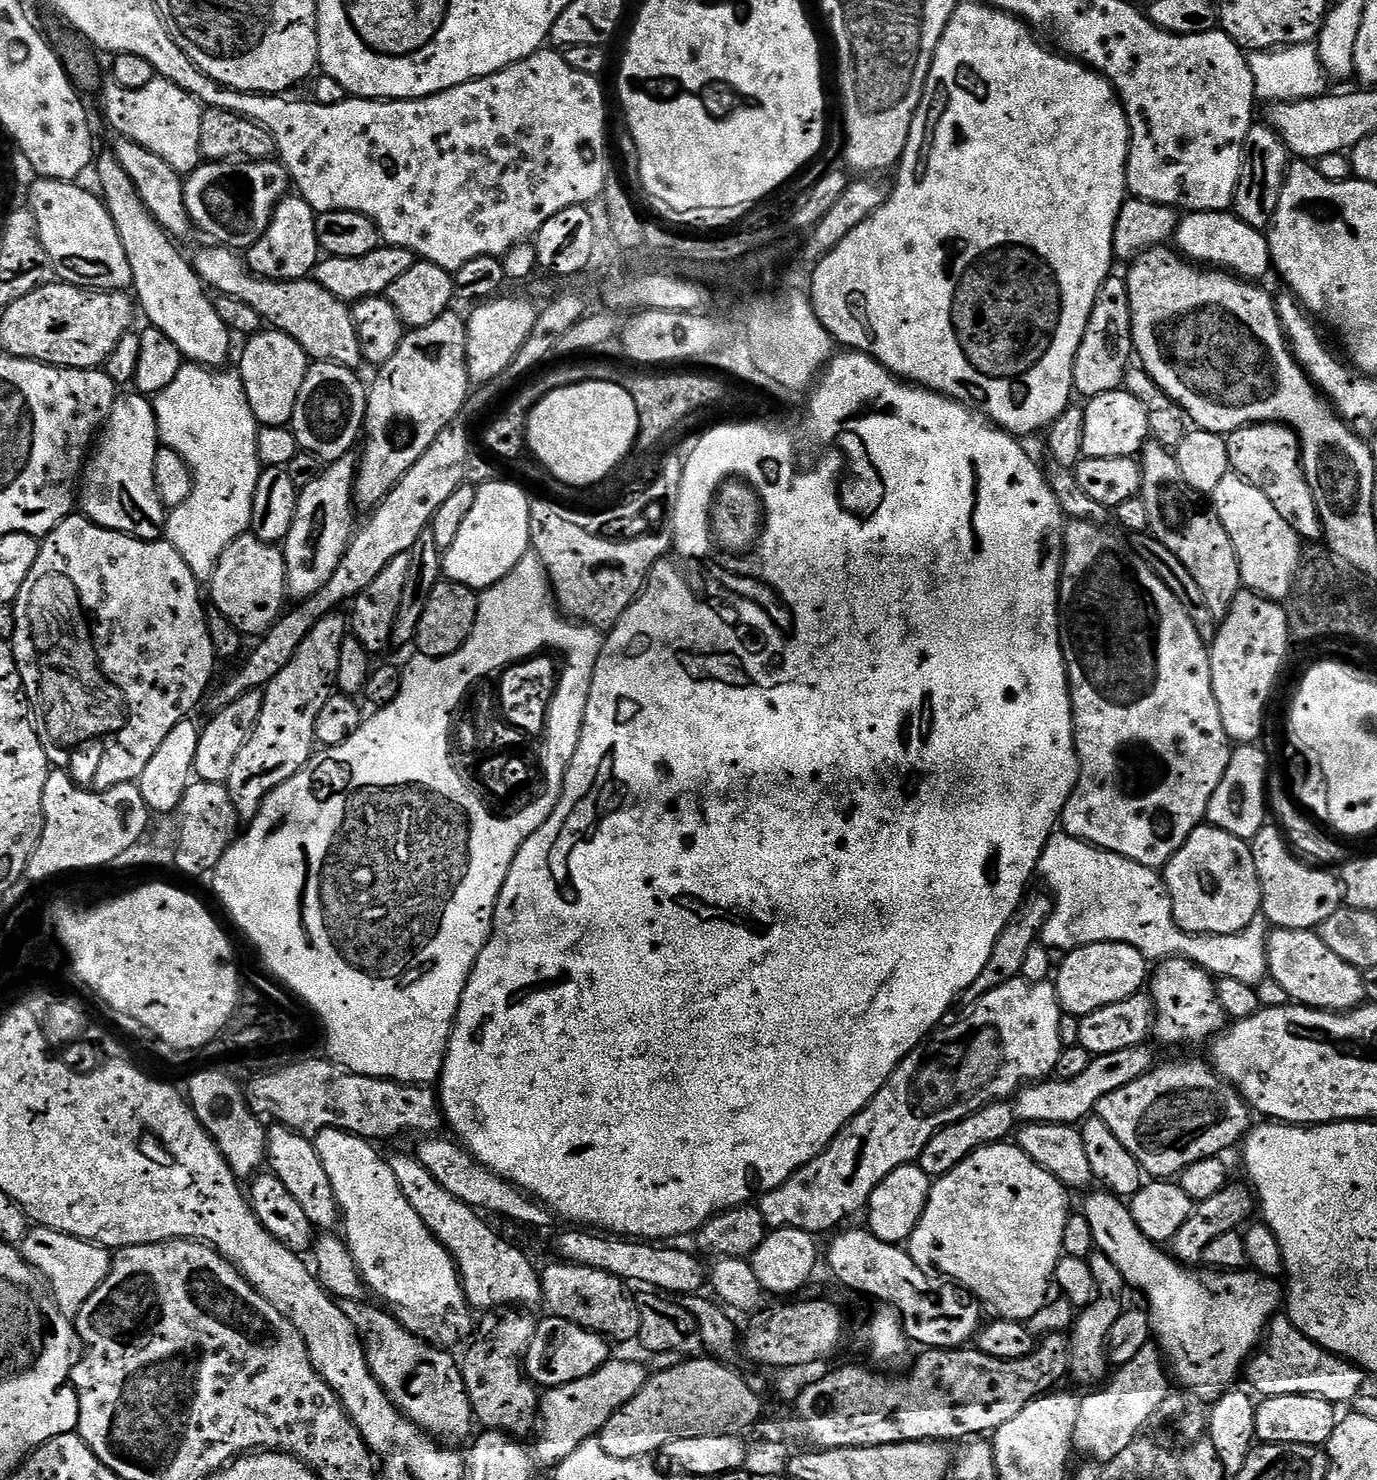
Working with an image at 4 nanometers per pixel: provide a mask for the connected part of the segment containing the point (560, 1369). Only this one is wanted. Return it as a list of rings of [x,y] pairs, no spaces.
[[[548,1314],[545,1317],[537,1323],[536,1337],[522,1357],[524,1371],[533,1384],[544,1390],[557,1388],[578,1378],[586,1378],[586,1374],[592,1374],[610,1359],[610,1344],[605,1337],[561,1316]]]

